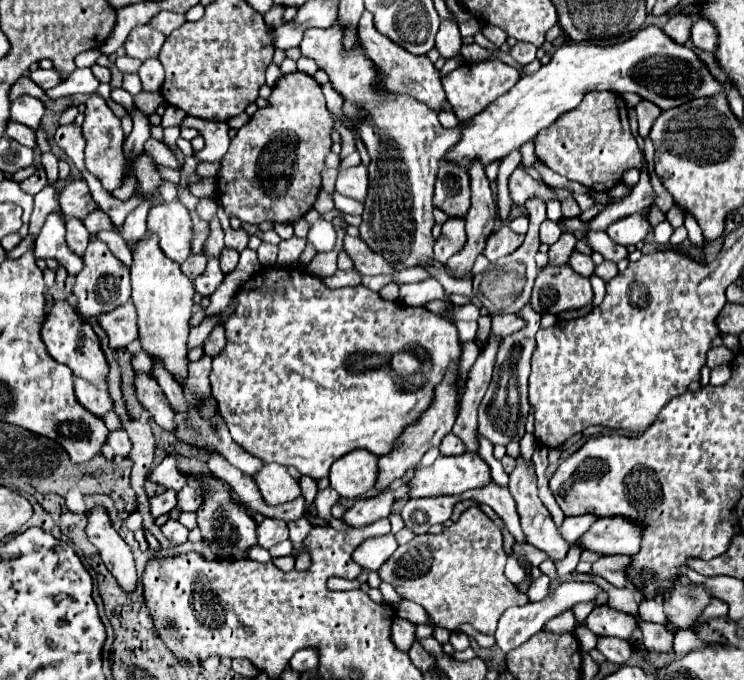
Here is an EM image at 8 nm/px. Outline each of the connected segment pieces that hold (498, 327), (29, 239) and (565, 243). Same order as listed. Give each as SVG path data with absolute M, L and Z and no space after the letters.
M506 314L506 316L494 316L492 318L492 332L500 332L502 336L518 332L522 326L524 326L524 320L516 314Z
M28 234L16 248L10 252L7 252L8 259L19 258L28 250L32 249L34 247L34 243L35 239L30 234Z
M564 232L560 236L558 242L554 242L548 250L548 256L550 256L550 264L568 264L572 252L574 252L574 246L576 246L576 236L570 234L570 232Z

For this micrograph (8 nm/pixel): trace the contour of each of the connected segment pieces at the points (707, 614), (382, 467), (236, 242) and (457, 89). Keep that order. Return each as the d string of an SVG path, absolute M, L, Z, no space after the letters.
M714 598L712 604L702 612L704 618L722 618L726 614L728 614L728 604L722 602L722 600L718 600L718 598Z
M452 364L452 372L448 372L448 380L444 380L444 384L440 384L440 388L436 388L436 400L432 402L432 408L428 408L428 412L424 412L420 422L412 424L406 430L406 434L400 438L400 444L396 446L396 450L388 452L386 456L380 456L378 460L378 480L376 480L378 491L388 488L408 468L414 468L420 462L420 458L424 456L424 452L432 446L440 446L442 438L452 430L454 420L456 420L456 380L458 380L458 364Z
M222 208L218 210L218 218L220 218L222 230L224 230L224 234L226 234L226 238L224 238L226 248L232 248L232 250L242 252L242 250L246 248L246 244L248 244L248 232L244 232L244 230L232 230L232 226L230 226L230 222L228 222L228 216L224 214Z
M494 59L471 64L468 62L461 63L460 68L452 70L450 74L446 74L442 78L442 84L444 84L446 98L452 104L458 120L468 120L472 116L480 114L498 96L506 94L518 80L520 80L520 74L516 68L506 66L500 60Z

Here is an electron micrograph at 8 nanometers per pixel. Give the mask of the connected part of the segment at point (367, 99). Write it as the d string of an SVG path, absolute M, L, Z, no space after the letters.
M338 22L332 28L306 28L300 50L328 72L330 82L344 96L348 116L360 118L356 120L356 130L372 158L368 166L370 190L360 224L362 240L374 252L396 264L398 270L432 264L432 194L436 172L446 156L444 152L460 140L468 122L458 122L456 128L446 130L438 122L438 114L418 100L408 100L408 96L396 96L396 100L380 98L380 92L372 88L372 84L376 84L376 72L372 72L372 64L364 60L360 46L356 52L342 52Z

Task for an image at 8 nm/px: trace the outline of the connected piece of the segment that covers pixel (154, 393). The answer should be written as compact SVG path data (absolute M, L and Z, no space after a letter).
M138 374L136 376L136 392L138 392L140 404L150 412L152 420L158 426L162 426L164 430L176 432L174 412L170 408L168 398L162 392L162 388L158 386L158 382L154 378L148 378L146 374Z

